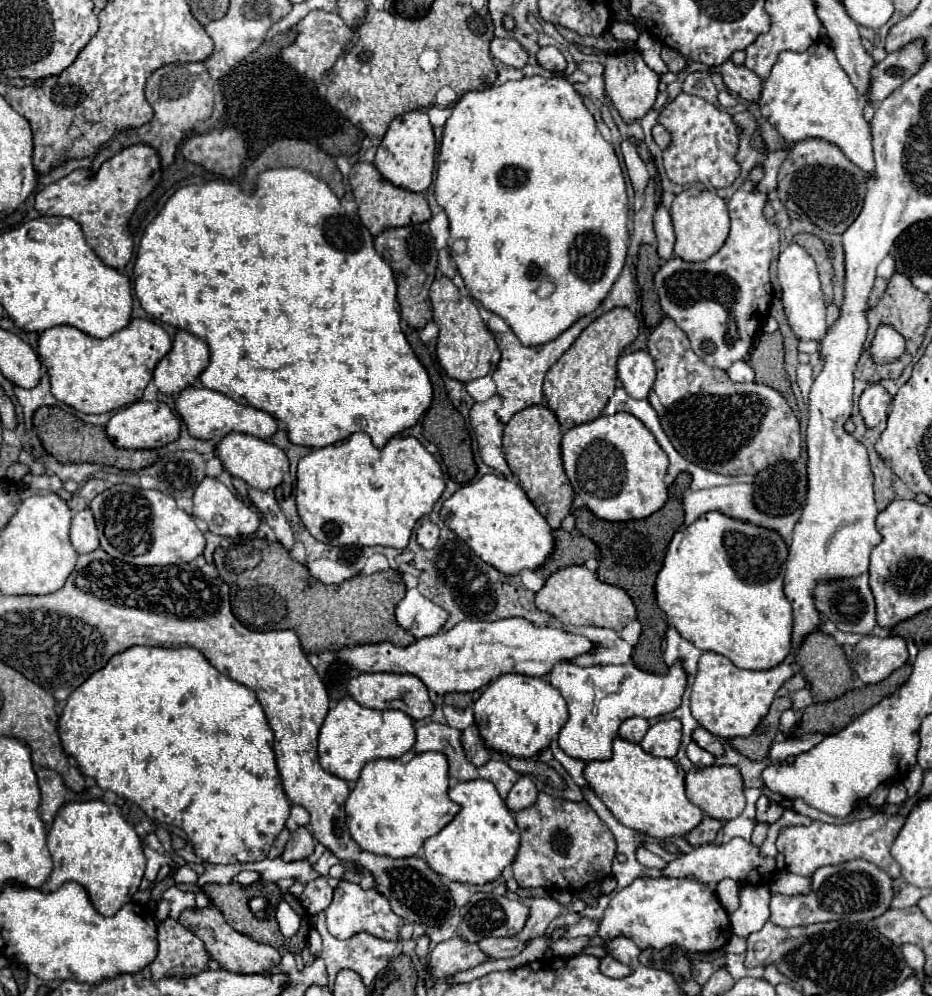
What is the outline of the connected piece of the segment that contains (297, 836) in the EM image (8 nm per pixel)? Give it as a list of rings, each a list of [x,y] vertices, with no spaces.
[[[300,826],[296,832],[292,832],[282,860],[284,862],[296,862],[296,860],[304,860],[314,852],[314,838],[310,834],[310,830],[306,826]]]

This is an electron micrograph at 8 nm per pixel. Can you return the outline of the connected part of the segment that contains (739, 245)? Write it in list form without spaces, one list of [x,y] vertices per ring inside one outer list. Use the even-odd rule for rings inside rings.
[[[746,184],[734,192],[734,196],[728,202],[730,212],[730,234],[724,242],[724,246],[710,256],[706,262],[686,262],[682,258],[670,258],[654,276],[654,288],[660,296],[662,312],[672,318],[688,336],[692,350],[708,364],[720,370],[728,370],[736,360],[744,360],[750,352],[752,340],[756,332],[762,326],[762,320],[766,318],[766,310],[770,308],[772,300],[772,284],[770,284],[770,260],[778,256],[778,228],[774,224],[768,224],[762,216],[762,208],[768,200],[768,195],[762,192],[754,192]]]

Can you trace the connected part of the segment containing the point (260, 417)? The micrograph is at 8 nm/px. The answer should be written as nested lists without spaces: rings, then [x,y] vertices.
[[[186,386],[180,396],[176,398],[176,412],[184,420],[188,432],[192,438],[210,440],[210,438],[222,438],[230,432],[244,432],[256,438],[270,438],[276,432],[276,420],[270,414],[264,414],[262,410],[256,410],[246,404],[238,404],[232,398],[228,398],[222,392],[204,388],[204,386]]]

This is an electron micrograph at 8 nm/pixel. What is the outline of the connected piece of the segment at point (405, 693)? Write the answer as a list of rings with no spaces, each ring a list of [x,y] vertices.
[[[386,672],[384,674],[358,674],[348,682],[348,692],[358,704],[362,704],[366,708],[402,710],[412,720],[424,720],[434,710],[430,698],[428,698],[426,686],[422,684],[420,678],[416,678],[412,674],[386,674]]]

